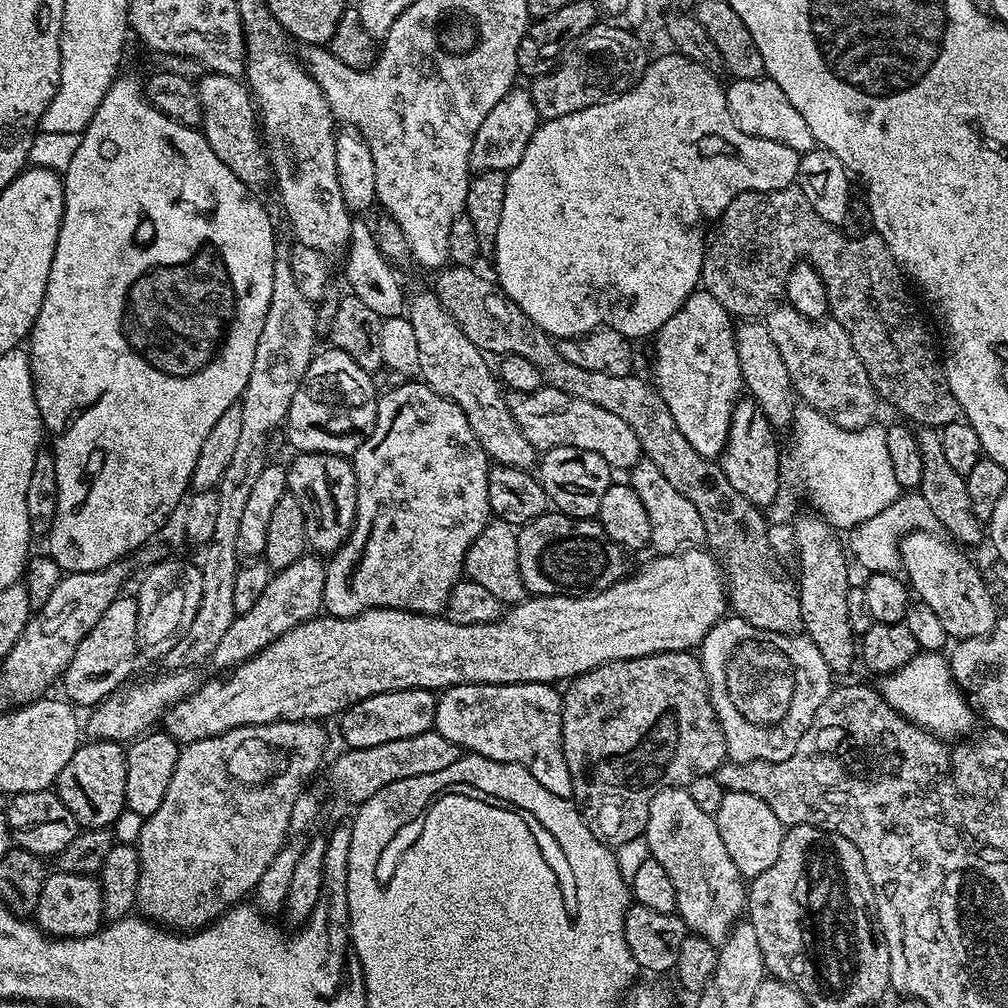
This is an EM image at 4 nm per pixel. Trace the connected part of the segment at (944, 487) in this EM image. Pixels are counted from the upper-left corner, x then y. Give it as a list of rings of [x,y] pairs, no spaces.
[[[920,426],[915,429],[915,433],[918,438],[918,450],[922,450],[922,482],[918,493],[925,499],[926,506],[930,506],[930,511],[940,523],[941,529],[959,545],[980,544],[983,540],[985,543],[986,528],[972,509],[970,493],[966,491],[966,477],[950,467],[939,431]]]

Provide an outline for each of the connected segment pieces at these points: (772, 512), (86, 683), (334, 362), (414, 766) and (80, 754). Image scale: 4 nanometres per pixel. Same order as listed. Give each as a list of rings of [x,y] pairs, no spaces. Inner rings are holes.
[[[800,406],[792,413],[791,432],[792,445],[786,448],[780,462],[780,492],[766,509],[767,519],[773,525],[787,525],[797,515],[796,499],[803,492],[813,504],[809,505],[837,530],[858,526],[900,497],[902,490],[898,478],[894,478],[890,450],[886,450],[888,430],[883,423],[846,430],[818,410]]]
[[[121,594],[114,602],[110,602],[110,606],[106,606],[106,614],[98,618],[94,630],[90,630],[90,634],[78,642],[78,650],[74,650],[74,658],[70,658],[70,666],[62,674],[63,695],[73,705],[81,709],[84,707],[84,710],[91,709],[129,683],[128,675],[136,668],[137,614],[138,602],[135,595]]]
[[[331,346],[325,348],[325,352],[320,350],[313,355],[310,366],[298,386],[298,394],[294,394],[294,402],[290,402],[290,410],[286,417],[288,440],[296,447],[297,453],[325,452],[351,457],[372,432],[376,421],[378,392],[371,382],[372,373],[362,370],[362,366],[358,366],[358,362],[350,358],[350,354]]]
[[[434,730],[414,734],[414,738],[399,738],[384,742],[369,749],[344,750],[332,764],[332,784],[340,796],[345,796],[352,806],[363,804],[366,798],[378,794],[382,786],[399,782],[401,778],[418,778],[418,774],[438,774],[446,766],[454,766],[462,754],[462,749],[454,742],[442,738]]]
[[[92,740],[81,743],[72,758],[62,767],[54,785],[60,800],[74,814],[81,829],[107,828],[115,825],[122,814],[126,794],[126,748],[114,740]]]

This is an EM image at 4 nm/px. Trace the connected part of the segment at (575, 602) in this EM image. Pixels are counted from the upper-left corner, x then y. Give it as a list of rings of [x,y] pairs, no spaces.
[[[693,546],[690,548],[685,548],[683,552],[679,554],[656,554],[653,555],[653,560],[649,562],[649,564],[644,564],[641,566],[640,569],[637,570],[636,576],[632,576],[632,574],[625,575],[624,579],[620,580],[614,586],[610,586],[605,590],[605,592],[590,592],[587,596],[538,596],[535,594],[529,595],[527,598],[520,601],[519,604],[513,604],[511,607],[507,609],[501,615],[500,619],[494,620],[492,622],[486,622],[485,624],[470,624],[470,625],[462,625],[458,622],[454,622],[453,620],[449,620],[445,618],[443,615],[437,614],[434,616],[425,616],[422,612],[410,612],[407,608],[371,608],[370,610],[366,610],[365,612],[358,613],[357,616],[330,616],[327,614],[321,614],[316,617],[314,620],[306,620],[299,624],[298,626],[294,626],[294,630],[286,630],[286,634],[282,634],[280,637],[276,639],[276,641],[271,644],[270,646],[266,646],[262,651],[259,652],[256,656],[251,656],[249,660],[245,660],[242,664],[237,664],[235,668],[231,669],[227,674],[221,675],[224,676],[221,680],[208,680],[205,679],[203,683],[201,683],[200,687],[196,689],[196,691],[190,693],[188,697],[183,700],[182,702],[178,702],[172,708],[169,708],[167,712],[165,712],[163,719],[162,719],[162,728],[163,731],[167,732],[169,736],[173,736],[175,740],[177,740],[181,745],[189,744],[190,742],[194,742],[195,740],[201,740],[202,738],[210,738],[211,736],[217,736],[218,734],[222,734],[226,730],[234,730],[235,728],[241,728],[242,726],[246,726],[247,724],[269,724],[270,722],[278,722],[279,720],[315,720],[317,722],[324,722],[327,721],[327,716],[333,716],[333,718],[339,717],[342,711],[352,704],[358,702],[359,700],[370,698],[372,695],[382,694],[383,692],[388,691],[402,691],[402,690],[410,690],[411,688],[430,688],[433,690],[443,690],[445,688],[452,688],[456,684],[551,684],[555,685],[557,682],[556,680],[561,680],[561,682],[567,682],[572,679],[574,676],[580,676],[583,672],[589,672],[591,668],[597,668],[599,664],[609,664],[611,660],[629,660],[630,658],[638,658],[639,656],[653,656],[654,654],[658,654],[659,652],[687,652],[689,650],[696,650],[699,649],[700,643],[706,638],[706,634],[710,634],[710,630],[716,623],[720,620],[723,620],[726,615],[726,609],[729,607],[730,601],[726,595],[726,581],[724,579],[724,574],[722,571],[722,565],[717,559],[717,557],[713,556],[711,551],[705,550],[703,547],[700,546]]]

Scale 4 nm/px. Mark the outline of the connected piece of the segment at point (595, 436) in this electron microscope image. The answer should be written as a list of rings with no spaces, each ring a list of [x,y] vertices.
[[[547,386],[533,392],[508,392],[506,397],[522,434],[526,434],[528,441],[541,453],[558,446],[578,446],[578,450],[602,454],[614,470],[631,470],[642,459],[634,430],[630,430],[618,414],[610,414],[610,410],[594,406],[594,402],[582,402],[582,398],[568,396],[562,390]]]

